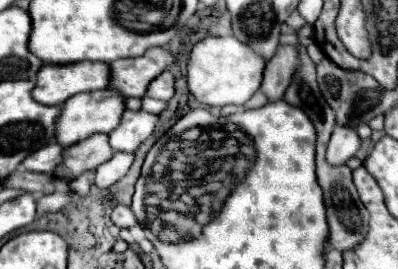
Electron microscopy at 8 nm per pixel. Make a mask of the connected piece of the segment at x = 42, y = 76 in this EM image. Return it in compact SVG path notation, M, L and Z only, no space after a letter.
M44 64L32 92L34 100L46 106L62 106L70 96L108 88L108 64Z

